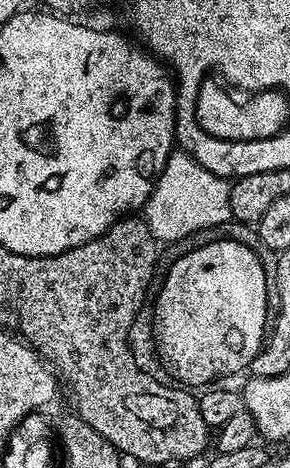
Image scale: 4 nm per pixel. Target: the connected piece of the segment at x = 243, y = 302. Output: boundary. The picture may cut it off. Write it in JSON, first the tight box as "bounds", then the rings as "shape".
{"bounds":[154,239,272,389],"shape":[[[214,239],[203,247],[194,247],[171,265],[154,303],[154,339],[163,365],[174,378],[171,380],[195,389],[201,388],[205,379],[218,381],[221,375],[234,375],[249,368],[268,334],[266,302],[271,302],[272,291],[266,288],[266,279],[268,283],[268,267],[266,271],[261,257],[248,244],[234,239]]]}

